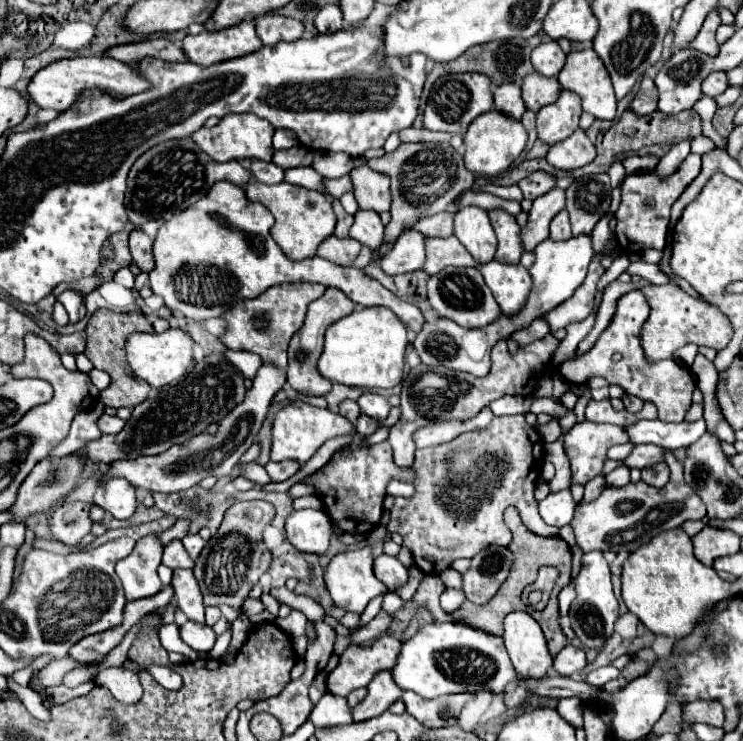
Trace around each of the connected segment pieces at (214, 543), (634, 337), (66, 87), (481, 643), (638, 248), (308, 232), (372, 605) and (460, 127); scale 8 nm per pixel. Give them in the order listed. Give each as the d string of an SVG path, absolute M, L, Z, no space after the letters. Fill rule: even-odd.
M242 501L234 503L216 531L216 535L202 549L196 565L194 577L204 595L204 605L230 605L242 609L244 599L258 583L258 579L268 571L272 555L262 543L262 531L274 519L274 507L268 501Z
M636 289L620 297L616 315L608 329L598 337L592 351L586 355L566 361L560 365L560 373L568 383L582 385L588 379L602 375L610 385L620 385L628 395L634 395L642 401L652 401L658 409L658 419L662 421L684 421L684 415L688 407L692 405L692 391L696 387L694 375L690 369L684 369L680 363L666 359L666 361L648 361L644 355L644 349L640 345L640 329L646 323L646 317L650 315L650 307L646 303L646 297ZM620 353L620 361L612 361L612 355Z
M88 57L88 59L62 59L56 61L42 71L34 75L34 79L28 85L28 93L34 99L36 105L42 109L56 109L56 111L66 111L74 105L76 97L86 91L86 89L100 89L114 99L124 99L134 93L142 93L150 89L150 83L138 73L138 69L116 61L112 57Z
M450 621L424 625L412 639L404 641L402 649L396 657L396 663L392 667L392 677L400 689L414 691L426 699L434 699L434 697L450 695L450 693L476 693L476 691L484 691L484 689L492 691L492 693L500 693L512 681L522 683L516 679L516 673L514 673L510 657L504 649L502 637L494 637L494 635L482 633L480 629L472 629L470 625L450 623Z
M690 153L682 161L682 165L668 177L660 177L656 173L634 173L624 179L622 203L620 203L620 209L616 211L615 228L615 235L622 251L638 253L646 249L660 249L660 245L666 245L672 203L698 177L700 165L702 165L702 157L696 153ZM630 244L632 244L632 250L630 250Z
M252 181L246 187L246 197L248 197L248 201L262 203L274 215L274 219L276 219L274 229L272 229L274 241L280 245L282 253L286 253L286 257L292 261L314 257L318 245L326 237L330 237L334 231L336 217L332 211L332 201L318 191L310 191L310 189L304 189L298 185L290 185L290 183L264 185L260 181Z
M376 597L376 599L372 599L372 601L368 603L368 607L364 609L364 613L360 615L360 623L358 623L358 627L368 625L378 613L380 613L380 597Z
M450 73L440 77L430 91L424 109L424 127L430 131L446 131L464 135L468 125L482 113L494 107L490 79L482 73Z

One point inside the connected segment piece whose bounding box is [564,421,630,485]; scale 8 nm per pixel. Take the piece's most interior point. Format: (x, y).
(586, 443)

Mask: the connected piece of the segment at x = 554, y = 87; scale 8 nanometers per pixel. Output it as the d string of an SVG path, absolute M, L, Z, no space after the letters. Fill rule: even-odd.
M532 73L524 77L522 83L522 99L528 109L540 111L542 107L554 103L560 95L562 87L558 85L556 77L544 77L540 73Z

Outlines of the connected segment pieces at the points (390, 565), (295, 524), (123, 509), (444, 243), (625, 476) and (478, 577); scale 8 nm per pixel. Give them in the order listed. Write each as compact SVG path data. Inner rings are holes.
M380 555L374 559L374 575L388 589L398 589L408 581L408 569L398 561L398 557L390 555Z
M300 509L292 511L286 519L288 541L306 553L324 553L332 537L332 521L324 511Z
M114 477L114 481L98 485L94 505L112 513L116 519L128 519L136 509L136 489L126 479Z
M452 235L452 237L428 237L426 239L426 263L422 271L428 275L436 275L448 265L460 265L460 267L478 267L478 261L470 257L470 253L462 247L462 243Z
M624 465L616 467L612 473L606 475L606 483L608 483L608 485L614 485L614 487L628 485L628 483L630 483L630 469L624 467Z
M488 547L480 551L466 573L462 573L462 591L466 599L478 605L488 603L502 585L508 567L512 565L512 553L508 547Z

